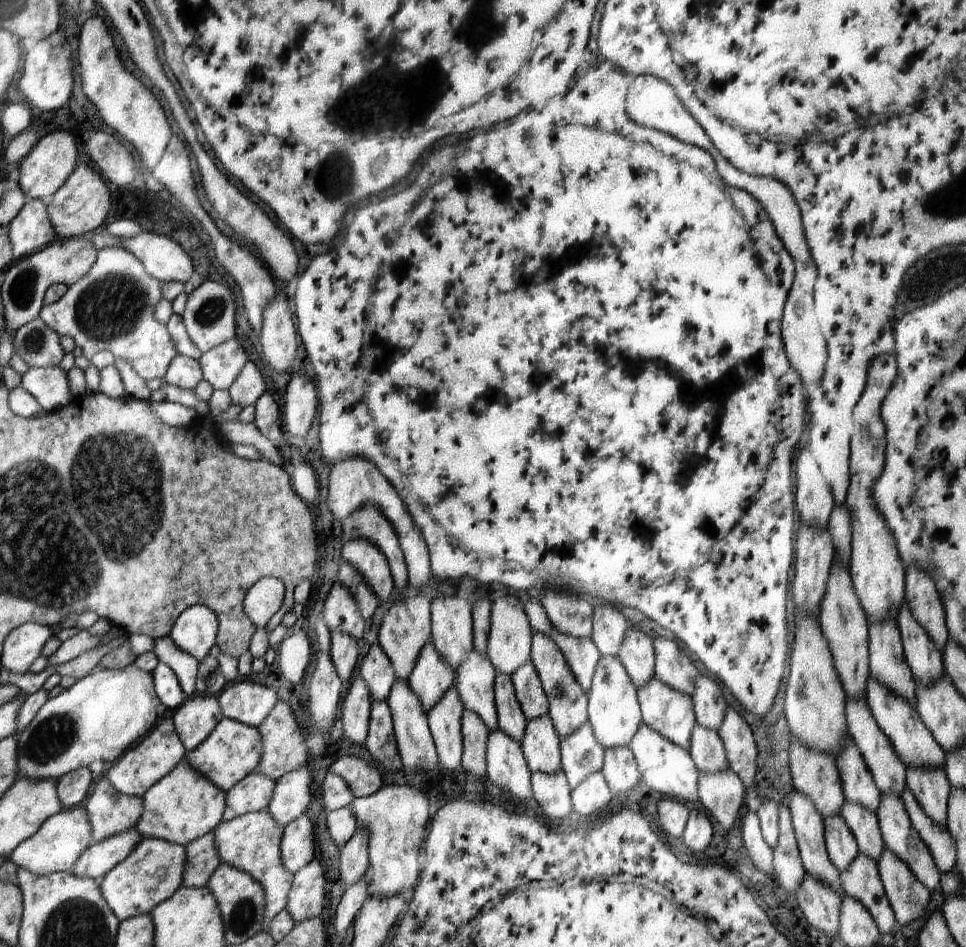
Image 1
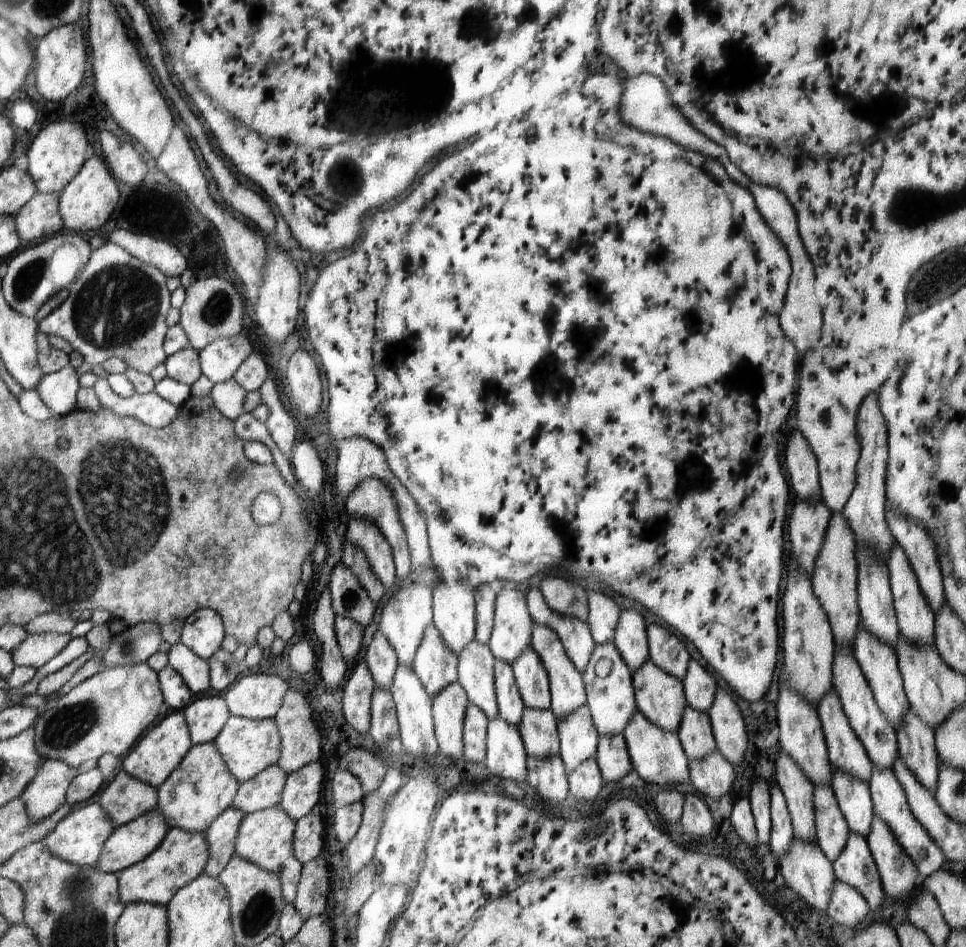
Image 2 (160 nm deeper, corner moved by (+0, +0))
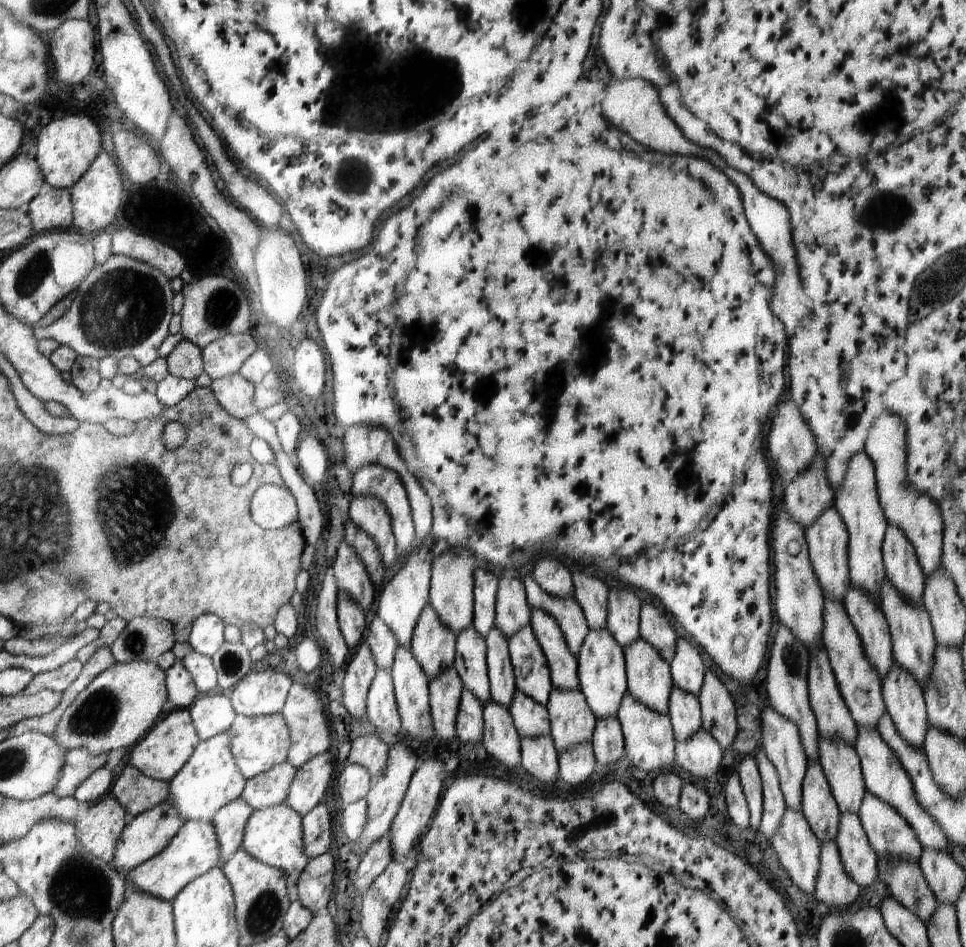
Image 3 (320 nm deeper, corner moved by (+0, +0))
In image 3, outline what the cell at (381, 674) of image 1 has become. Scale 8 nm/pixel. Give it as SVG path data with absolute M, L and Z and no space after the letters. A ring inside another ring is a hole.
M375 613L370 622L367 640L375 658L377 668L390 669L395 659L397 643L395 634L390 627Z

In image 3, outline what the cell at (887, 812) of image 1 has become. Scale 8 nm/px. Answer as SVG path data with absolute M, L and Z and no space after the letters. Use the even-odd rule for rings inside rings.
M857 726L857 737L853 747L856 749L861 762L867 791L886 802L906 820L924 849L945 850L948 837L943 833L942 827L938 826L934 817L918 802L911 778L895 757L892 749L882 740L877 729L863 729Z

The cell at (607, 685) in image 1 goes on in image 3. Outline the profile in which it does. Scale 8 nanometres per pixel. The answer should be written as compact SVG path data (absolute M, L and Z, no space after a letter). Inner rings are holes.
M590 629L581 649L577 654L579 690L583 692L590 710L597 719L614 717L621 706L622 697L628 693L625 654L623 648L614 640L612 633L606 629Z

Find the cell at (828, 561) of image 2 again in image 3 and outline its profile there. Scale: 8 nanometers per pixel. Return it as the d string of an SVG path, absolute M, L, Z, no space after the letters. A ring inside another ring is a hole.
M834 506L827 508L820 516L805 528L805 537L809 550L809 559L819 585L823 588L824 598L840 599L845 597L851 584L848 566L849 534L838 511Z

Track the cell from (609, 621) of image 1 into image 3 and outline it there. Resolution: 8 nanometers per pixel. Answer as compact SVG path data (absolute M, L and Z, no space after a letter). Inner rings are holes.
M580 571L571 573L573 580L573 597L582 607L587 625L590 629L606 629L607 596L609 588L606 583L592 575Z

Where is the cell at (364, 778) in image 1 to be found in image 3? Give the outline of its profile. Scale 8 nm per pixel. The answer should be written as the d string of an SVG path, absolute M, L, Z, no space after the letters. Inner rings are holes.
M362 732L352 742L346 762L365 766L370 776L376 777L386 766L390 749L390 741Z

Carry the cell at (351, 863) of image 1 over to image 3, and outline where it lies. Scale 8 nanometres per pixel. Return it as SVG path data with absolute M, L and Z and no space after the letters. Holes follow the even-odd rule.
M397 739L390 741L386 766L382 773L377 774L376 777L371 777L370 788L365 796L367 800L367 821L358 840L365 850L373 842L387 835L414 772L416 772L416 758Z

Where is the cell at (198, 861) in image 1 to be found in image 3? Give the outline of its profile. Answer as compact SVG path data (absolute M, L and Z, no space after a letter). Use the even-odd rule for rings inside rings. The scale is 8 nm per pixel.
M240 796L236 801L229 802L214 816L212 825L220 843L218 867L224 868L230 857L244 845L245 826L253 816L253 812L253 807Z

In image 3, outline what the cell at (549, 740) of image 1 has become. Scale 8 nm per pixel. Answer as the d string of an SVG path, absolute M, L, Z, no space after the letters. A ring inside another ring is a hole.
M516 689L508 708L520 737L541 737L550 732L547 708Z

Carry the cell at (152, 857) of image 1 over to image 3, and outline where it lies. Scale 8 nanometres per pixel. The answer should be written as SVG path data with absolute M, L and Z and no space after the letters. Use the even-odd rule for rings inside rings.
M187 820L184 828L170 841L168 848L127 872L127 882L132 881L143 891L173 901L190 881L196 880L218 865L220 865L220 843L217 841L217 833L212 823Z

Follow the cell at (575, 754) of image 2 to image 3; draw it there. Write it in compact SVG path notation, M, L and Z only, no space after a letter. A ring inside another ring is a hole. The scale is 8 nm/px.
M552 689L545 704L550 719L550 734L558 753L591 740L597 718L579 689Z

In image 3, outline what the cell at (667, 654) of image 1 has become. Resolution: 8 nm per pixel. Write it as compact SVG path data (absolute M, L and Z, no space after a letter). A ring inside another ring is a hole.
M641 603L640 609L640 637L650 643L658 654L669 664L673 659L677 635L668 619L660 609L652 603Z

